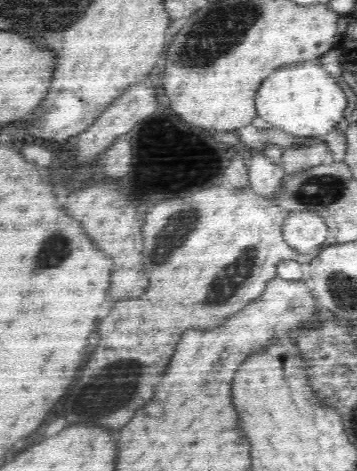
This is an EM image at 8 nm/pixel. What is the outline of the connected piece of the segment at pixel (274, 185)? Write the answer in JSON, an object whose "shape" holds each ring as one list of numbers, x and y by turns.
{"shape":[[261,151,248,153,248,180,250,188,261,197,269,199,279,191,281,181,286,177,282,165,271,161]]}

